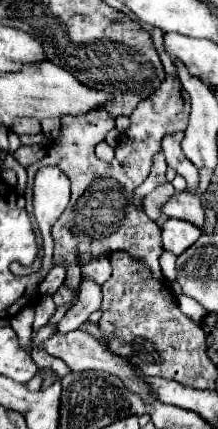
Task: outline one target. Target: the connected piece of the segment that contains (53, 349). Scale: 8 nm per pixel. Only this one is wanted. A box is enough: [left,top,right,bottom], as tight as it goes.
[41,331,155,401]

